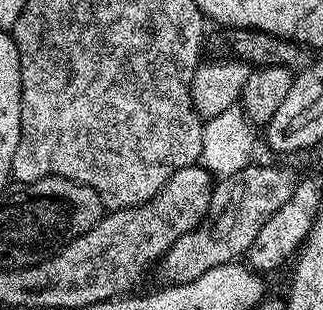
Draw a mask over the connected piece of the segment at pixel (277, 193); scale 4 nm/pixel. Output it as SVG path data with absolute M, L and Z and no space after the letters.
M259 164L242 168L242 172L234 172L234 176L229 178L219 179L212 187L208 217L195 230L174 240L174 244L160 259L158 271L160 270L161 276L165 278L163 281L173 286L181 286L198 280L198 276L210 272L210 268L218 268L227 262L243 259L247 255L250 244L254 244L254 236L258 236L262 224L266 224L266 220L270 220L270 216L274 216L274 212L278 212L282 204L286 204L286 200L290 200L290 192L294 192L297 181L297 175L292 175L284 166L259 166Z

